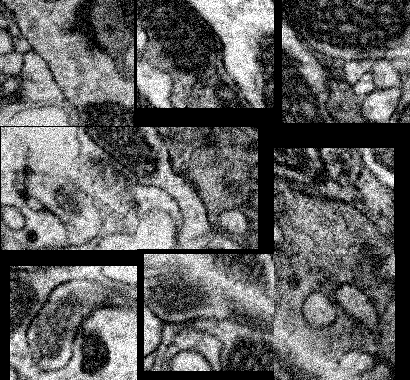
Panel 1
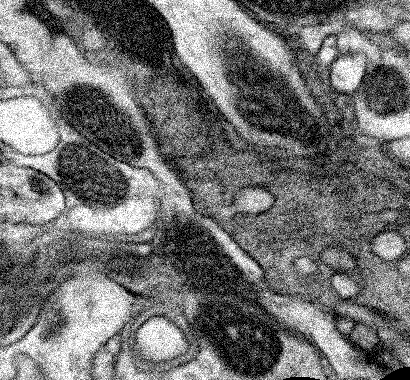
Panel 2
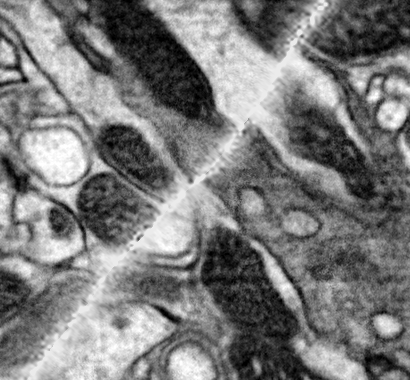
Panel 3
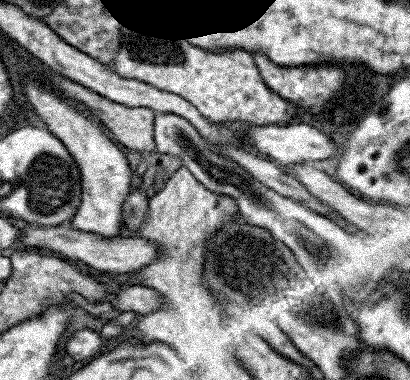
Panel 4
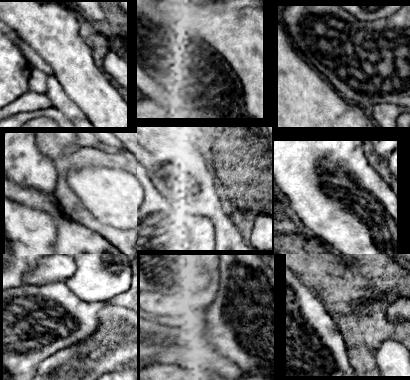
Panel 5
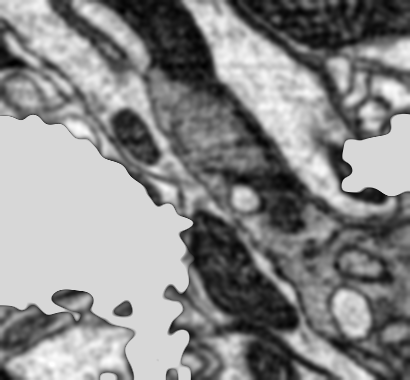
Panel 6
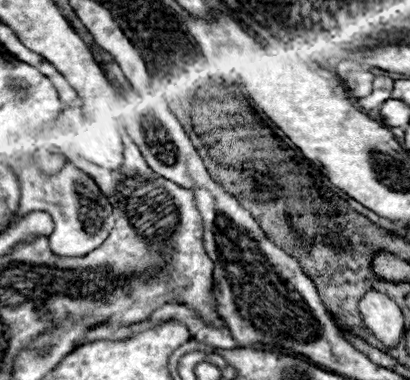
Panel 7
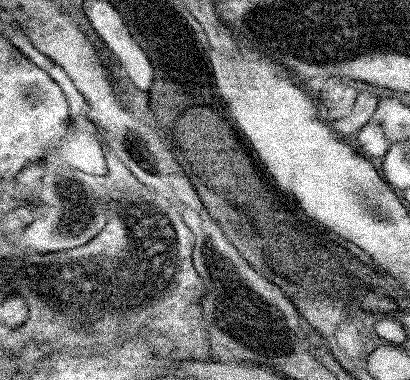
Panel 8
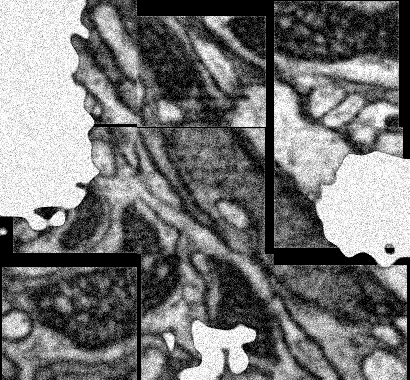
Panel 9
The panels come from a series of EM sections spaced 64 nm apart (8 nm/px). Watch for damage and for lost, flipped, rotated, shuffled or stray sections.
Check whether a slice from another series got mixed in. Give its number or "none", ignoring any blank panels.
4

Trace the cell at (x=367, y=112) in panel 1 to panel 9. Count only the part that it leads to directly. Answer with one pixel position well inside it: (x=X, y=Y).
(x=362, y=130)

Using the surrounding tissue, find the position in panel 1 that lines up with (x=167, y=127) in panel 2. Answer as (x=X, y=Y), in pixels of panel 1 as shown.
(x=177, y=142)

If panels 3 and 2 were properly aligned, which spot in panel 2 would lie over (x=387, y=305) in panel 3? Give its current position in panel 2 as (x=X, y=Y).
(x=344, y=265)

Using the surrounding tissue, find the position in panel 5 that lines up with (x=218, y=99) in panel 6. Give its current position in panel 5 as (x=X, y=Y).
(x=255, y=134)

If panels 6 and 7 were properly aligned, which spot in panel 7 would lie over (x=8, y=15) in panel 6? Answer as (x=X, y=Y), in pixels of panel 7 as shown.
(x=11, y=13)

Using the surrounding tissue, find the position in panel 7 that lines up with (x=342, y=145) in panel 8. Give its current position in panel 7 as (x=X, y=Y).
(x=363, y=119)

